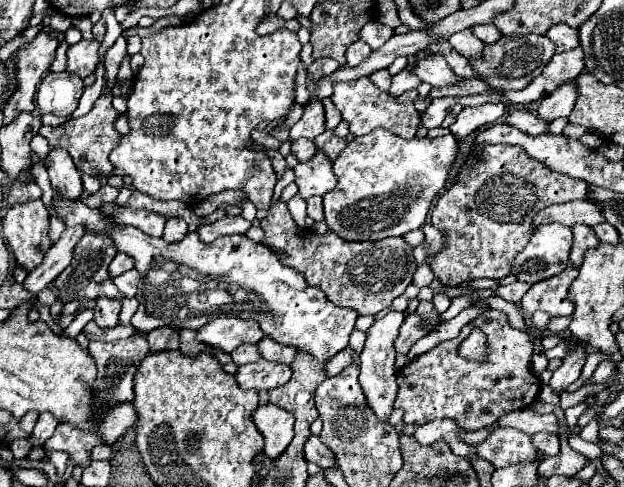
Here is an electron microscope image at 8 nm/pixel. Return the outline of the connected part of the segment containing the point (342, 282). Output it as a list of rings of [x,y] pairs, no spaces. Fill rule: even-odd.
[[[284,201],[272,205],[260,225],[266,231],[262,243],[272,247],[284,265],[294,267],[310,285],[320,287],[334,305],[356,309],[358,315],[376,315],[388,309],[392,299],[402,295],[408,283],[412,283],[416,261],[412,247],[402,237],[388,237],[378,243],[346,243],[332,231],[324,235],[302,231],[290,217]],[[280,251],[286,251],[286,257]]]

